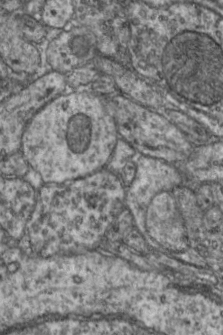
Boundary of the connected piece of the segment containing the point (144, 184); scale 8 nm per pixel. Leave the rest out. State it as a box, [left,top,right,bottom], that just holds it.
[124,155,207,268]

